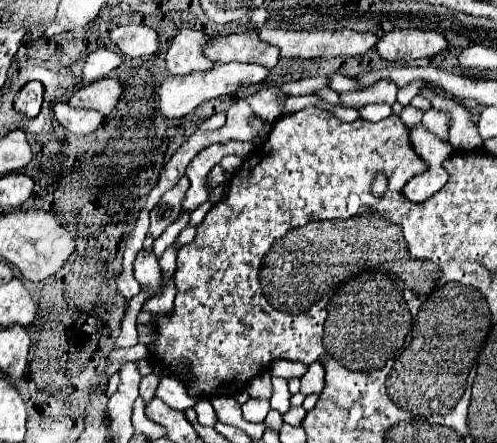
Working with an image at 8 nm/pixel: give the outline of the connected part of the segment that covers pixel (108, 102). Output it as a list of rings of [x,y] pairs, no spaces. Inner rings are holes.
[[[103,78],[103,80],[91,82],[91,84],[83,86],[81,90],[77,90],[69,98],[69,104],[79,106],[79,108],[93,108],[107,116],[115,108],[121,92],[123,92],[123,88],[117,80]]]

